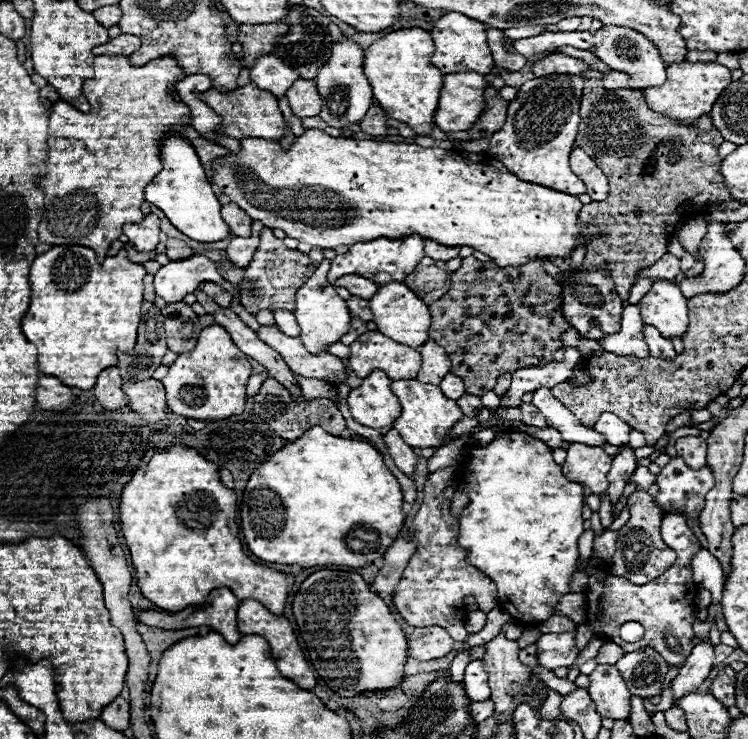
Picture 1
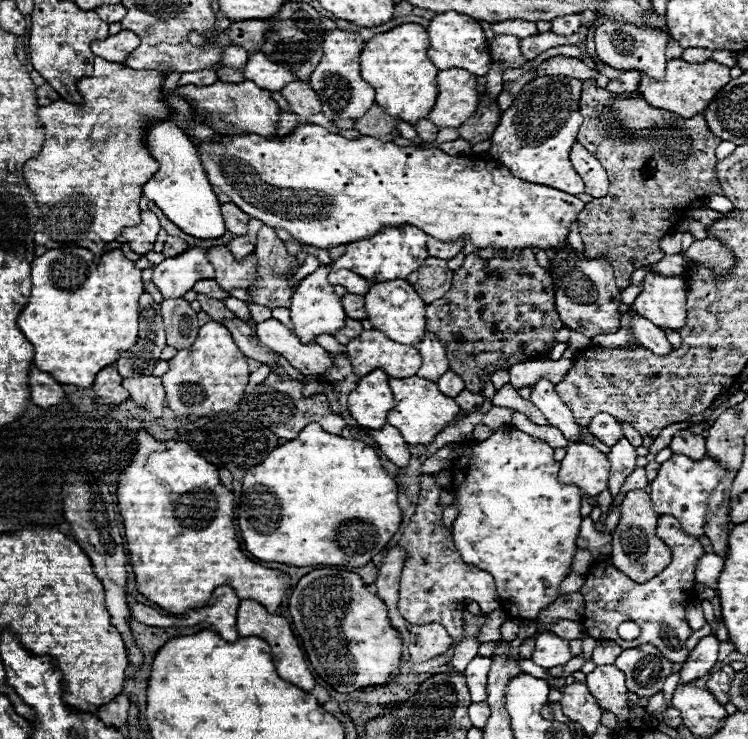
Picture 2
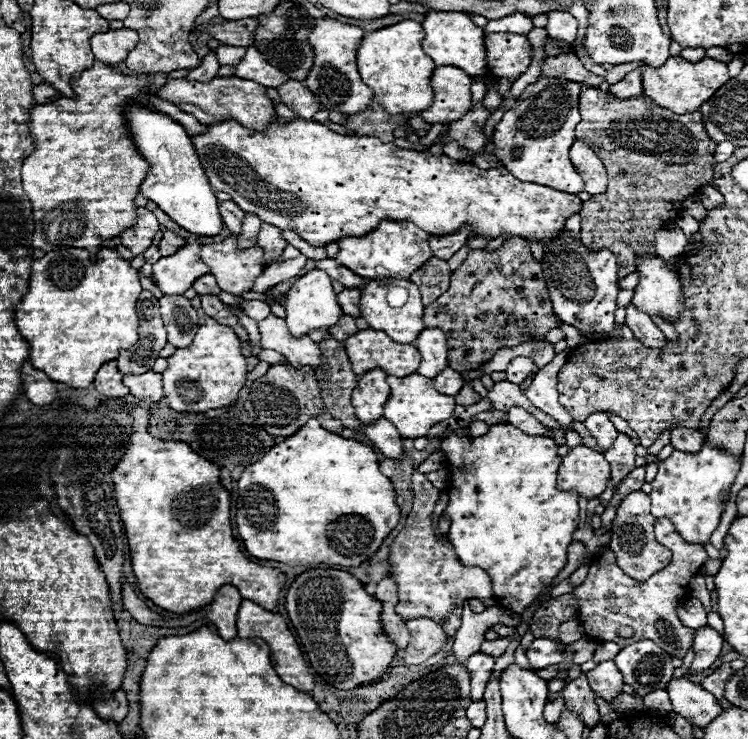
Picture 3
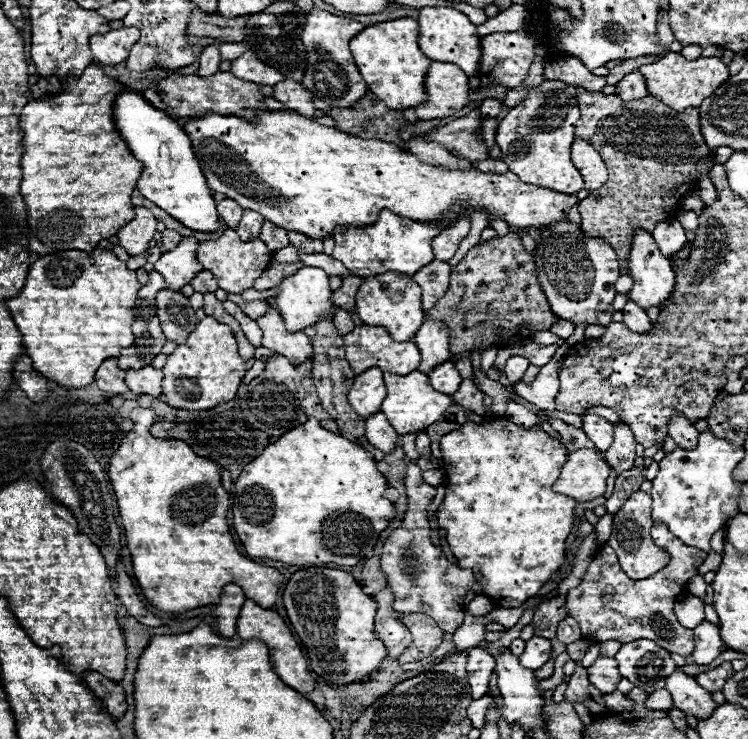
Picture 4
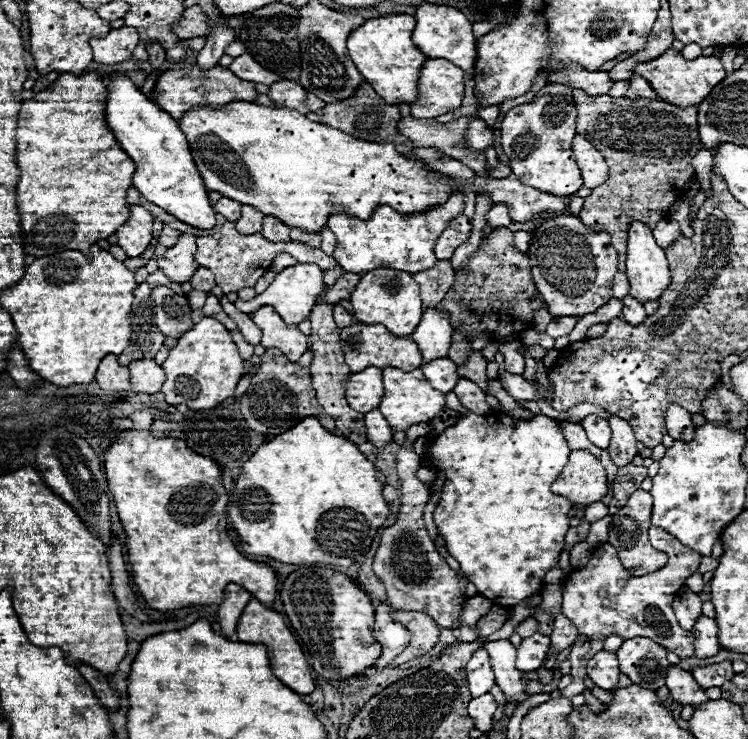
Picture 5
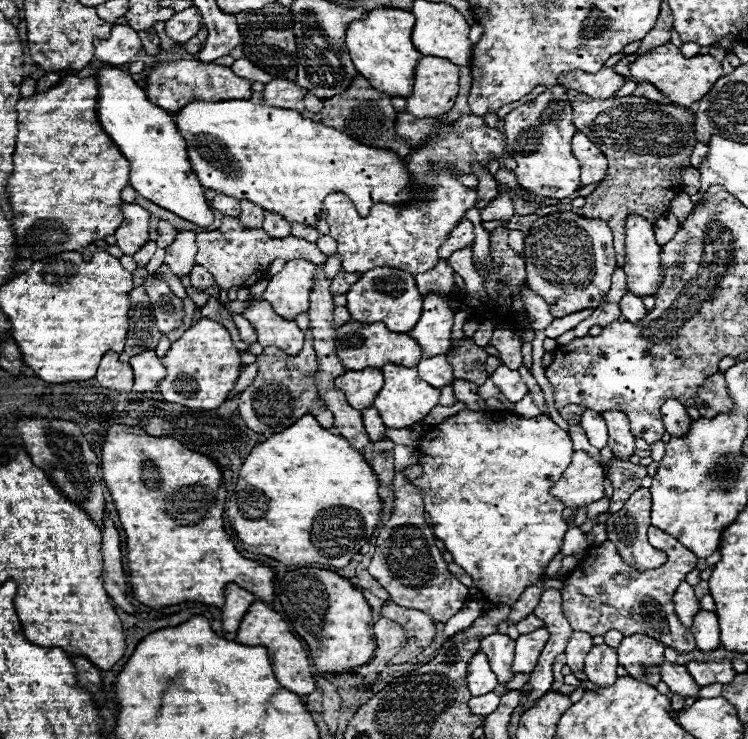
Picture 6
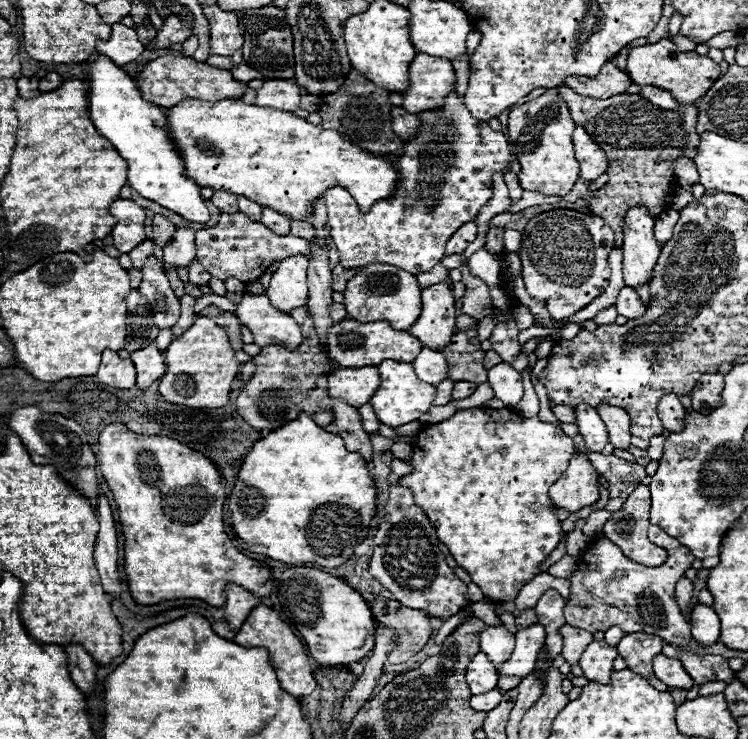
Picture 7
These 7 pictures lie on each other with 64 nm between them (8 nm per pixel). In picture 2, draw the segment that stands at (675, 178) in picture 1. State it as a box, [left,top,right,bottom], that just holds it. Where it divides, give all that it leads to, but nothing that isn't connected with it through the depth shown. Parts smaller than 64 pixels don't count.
[578,80,722,290]

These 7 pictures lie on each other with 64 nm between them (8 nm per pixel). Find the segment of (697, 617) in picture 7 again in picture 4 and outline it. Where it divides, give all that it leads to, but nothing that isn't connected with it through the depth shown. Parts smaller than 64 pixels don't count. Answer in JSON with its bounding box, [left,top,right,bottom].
[694,620,724,666]

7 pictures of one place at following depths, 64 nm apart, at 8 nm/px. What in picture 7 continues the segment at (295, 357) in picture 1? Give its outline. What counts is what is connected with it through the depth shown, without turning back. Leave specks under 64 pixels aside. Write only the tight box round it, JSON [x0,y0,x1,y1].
[236,294,304,348]

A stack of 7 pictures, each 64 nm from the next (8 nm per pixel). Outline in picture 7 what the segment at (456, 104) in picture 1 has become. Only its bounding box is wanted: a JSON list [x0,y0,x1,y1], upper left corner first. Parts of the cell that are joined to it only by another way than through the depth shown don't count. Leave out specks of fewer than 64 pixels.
[402,52,456,114]

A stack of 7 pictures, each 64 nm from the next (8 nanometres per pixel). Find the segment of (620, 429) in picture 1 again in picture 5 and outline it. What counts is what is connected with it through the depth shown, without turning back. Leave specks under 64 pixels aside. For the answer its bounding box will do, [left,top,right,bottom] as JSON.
[580,414,612,450]

